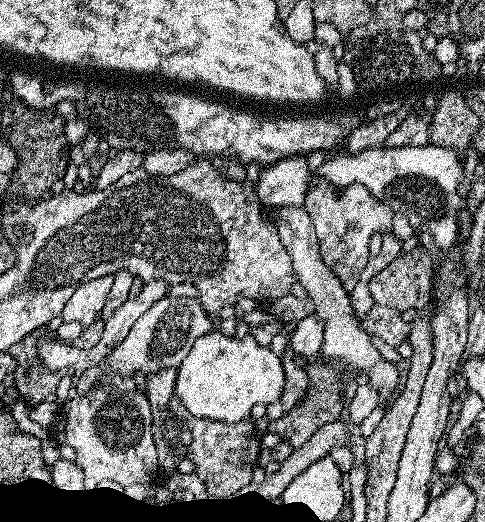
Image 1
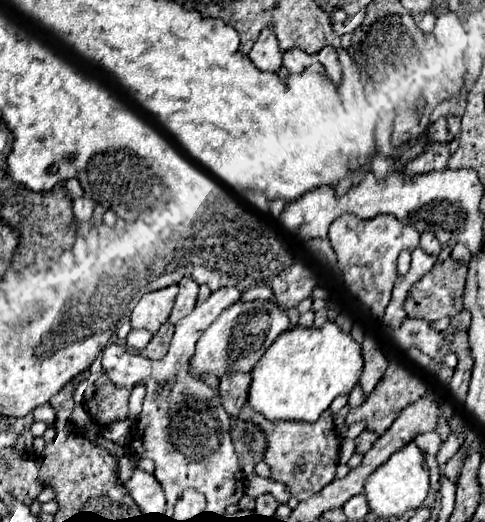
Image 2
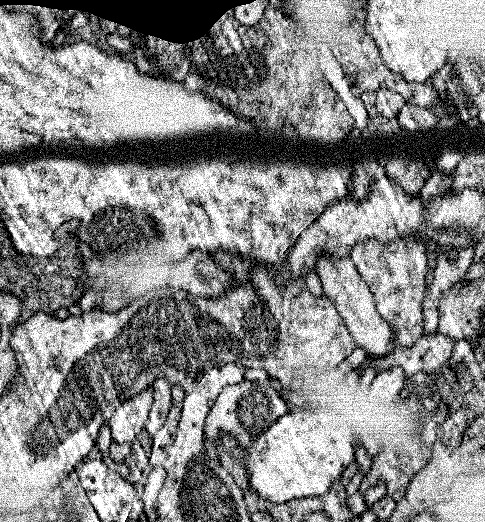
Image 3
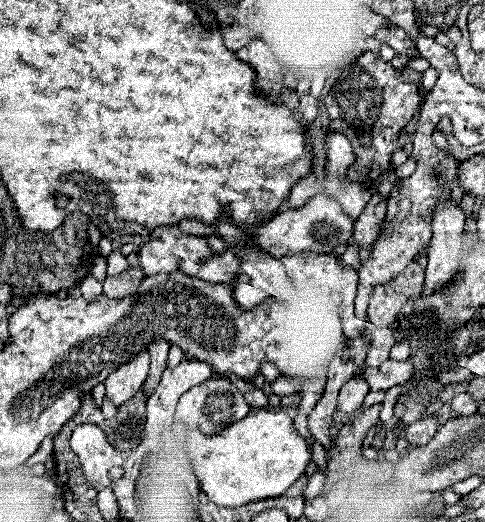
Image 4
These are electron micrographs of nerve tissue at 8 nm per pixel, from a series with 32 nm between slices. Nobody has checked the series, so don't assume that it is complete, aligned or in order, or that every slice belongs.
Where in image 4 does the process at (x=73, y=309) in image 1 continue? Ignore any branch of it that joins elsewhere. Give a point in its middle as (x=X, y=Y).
(x=122, y=385)

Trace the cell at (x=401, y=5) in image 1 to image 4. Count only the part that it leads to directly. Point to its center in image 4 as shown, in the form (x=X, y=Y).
(x=367, y=22)

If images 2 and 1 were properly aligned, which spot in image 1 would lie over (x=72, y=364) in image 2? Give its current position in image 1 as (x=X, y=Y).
(x=33, y=315)

